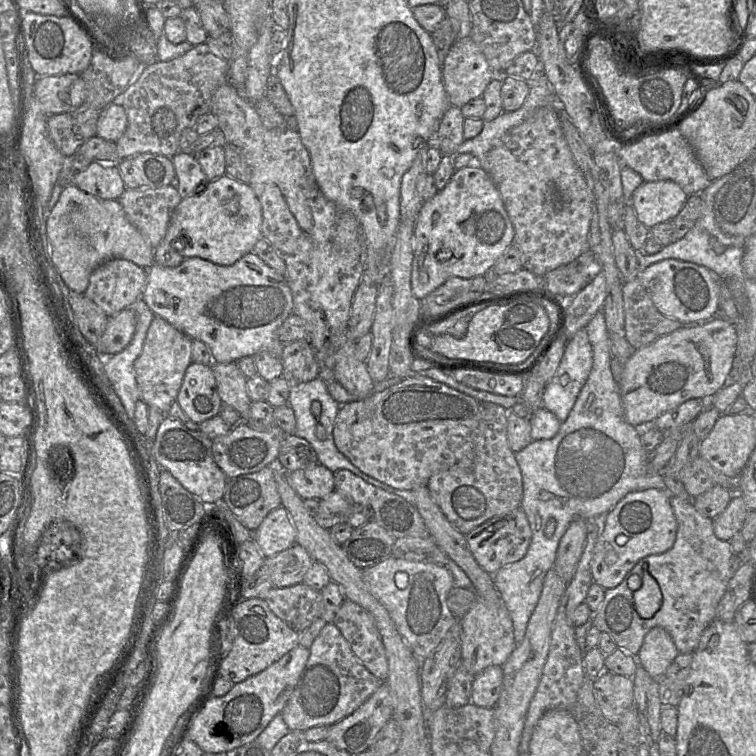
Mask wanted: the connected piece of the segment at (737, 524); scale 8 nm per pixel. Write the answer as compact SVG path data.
M733 494L726 509L712 519L715 536L720 540L729 541L740 532L748 511L741 494Z

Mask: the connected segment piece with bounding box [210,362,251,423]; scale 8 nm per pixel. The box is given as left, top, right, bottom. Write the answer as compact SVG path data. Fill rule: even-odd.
M213 362L210 366L212 366L221 401L232 406L240 414L241 421L247 423L251 400L247 394L247 378L237 362Z

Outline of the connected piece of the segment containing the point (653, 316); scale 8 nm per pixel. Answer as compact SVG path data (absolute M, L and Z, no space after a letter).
M638 276L623 284L622 295L624 336L635 350L683 326L658 311Z

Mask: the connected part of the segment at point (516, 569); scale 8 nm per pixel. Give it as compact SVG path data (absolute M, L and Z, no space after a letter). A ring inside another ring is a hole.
M598 311L584 329L592 348L593 364L567 419L561 423L552 439L532 440L524 449L515 453L522 476L521 508L527 516L532 536L525 556L501 568L492 578L510 613L516 645L524 639L529 619L540 599L545 576L554 566L560 539L571 522L578 518L586 521L601 520L630 492L649 488L666 489L662 474L652 471L649 467L649 454L642 447L640 435L635 427L625 420L619 387L610 369L609 332L603 311Z

